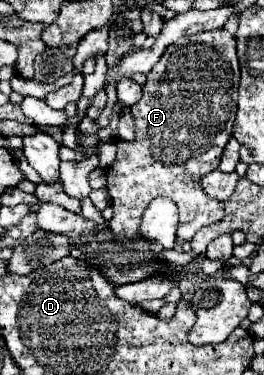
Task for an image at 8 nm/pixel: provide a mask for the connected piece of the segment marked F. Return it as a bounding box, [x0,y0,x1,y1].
[106,30,240,244]

